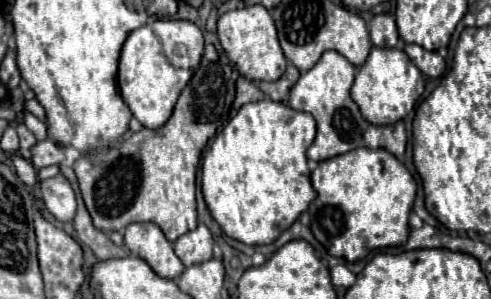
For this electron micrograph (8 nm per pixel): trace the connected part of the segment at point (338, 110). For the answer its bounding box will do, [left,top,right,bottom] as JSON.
[289,50,369,162]

